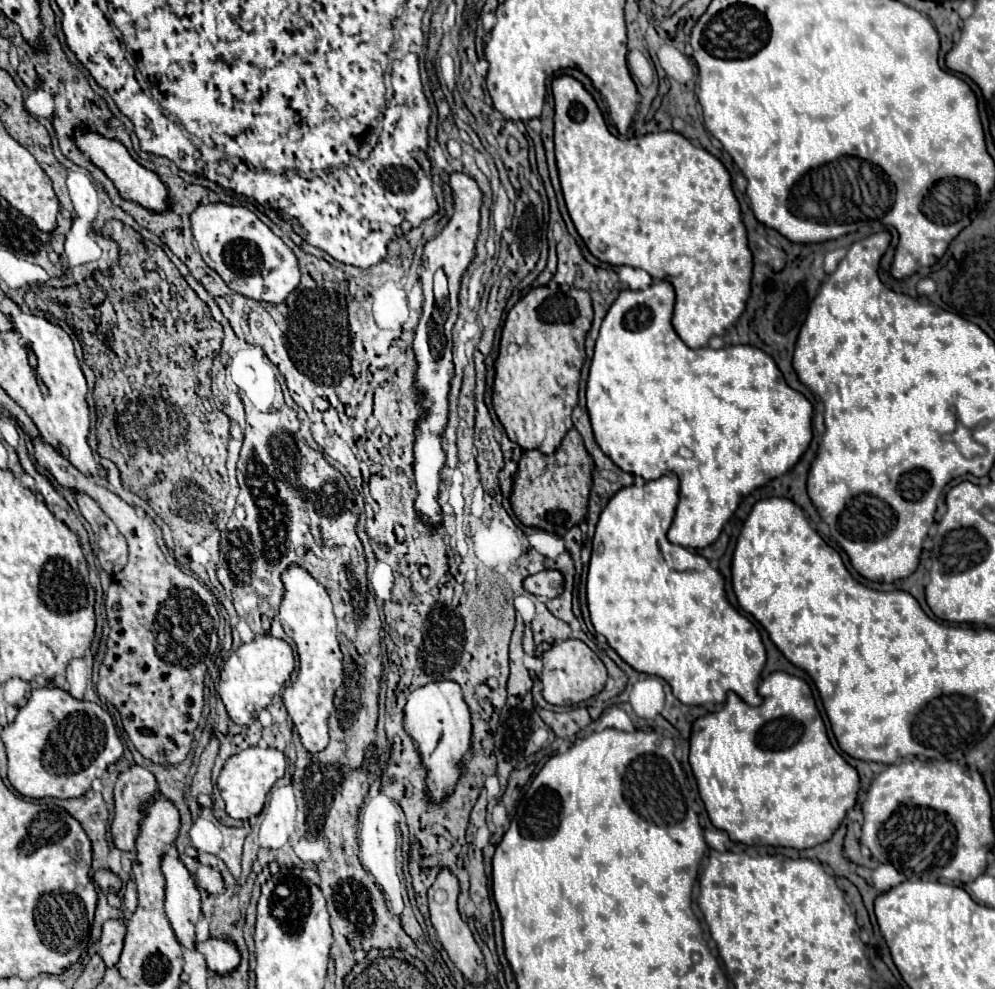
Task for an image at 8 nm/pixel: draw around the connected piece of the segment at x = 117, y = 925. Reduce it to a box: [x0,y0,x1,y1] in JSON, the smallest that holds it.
[100,920,126,966]

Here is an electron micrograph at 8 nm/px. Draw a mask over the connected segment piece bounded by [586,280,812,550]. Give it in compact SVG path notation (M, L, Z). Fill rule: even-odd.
M660 280L646 290L638 290L638 292L622 290L618 294L616 302L610 306L610 310L602 322L600 336L596 340L596 350L594 350L594 358L590 364L590 376L588 376L588 386L586 386L586 400L588 400L586 404L588 404L588 414L590 414L596 442L602 448L602 452L612 458L612 462L616 466L620 466L624 472L630 472L634 476L642 476L646 481L656 480L664 474L676 474L680 478L678 508L676 508L676 516L674 516L674 522L672 522L670 532L668 532L668 538L674 544L698 550L698 548L710 546L720 536L724 524L738 508L740 498L748 496L752 490L764 486L766 482L774 480L776 476L786 474L786 470L790 470L800 460L800 456L806 452L806 448L810 446L810 440L812 440L812 404L808 402L808 398L804 394L792 390L786 384L786 380L784 380L782 372L778 370L776 362L772 360L772 356L768 356L766 352L762 352L756 346L726 346L720 350L714 350L714 348L692 350L692 348L688 348L680 340L680 336L676 334L676 330L672 326L672 310L674 310L674 288L666 280ZM680 446L690 448L694 452L694 458L684 460L678 454Z

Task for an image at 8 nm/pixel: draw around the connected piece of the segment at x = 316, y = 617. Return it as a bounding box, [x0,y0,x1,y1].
[280,564,342,752]

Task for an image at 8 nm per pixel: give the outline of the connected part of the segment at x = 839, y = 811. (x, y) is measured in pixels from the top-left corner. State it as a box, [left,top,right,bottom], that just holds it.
[690,672,860,850]

